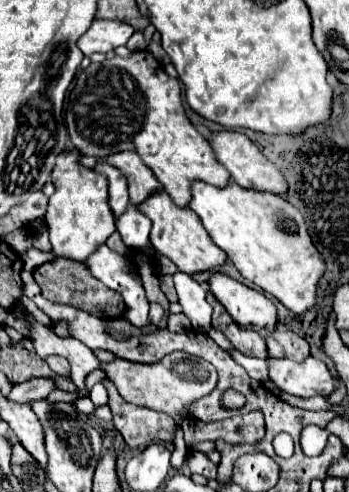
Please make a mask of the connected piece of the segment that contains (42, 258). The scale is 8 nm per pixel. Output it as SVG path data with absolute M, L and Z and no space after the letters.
M28 249L24 255L22 255L22 261L24 261L24 269L26 271L34 271L36 267L40 267L42 263L46 261L52 261L54 255L52 253L44 253L44 251L38 251L38 249Z

